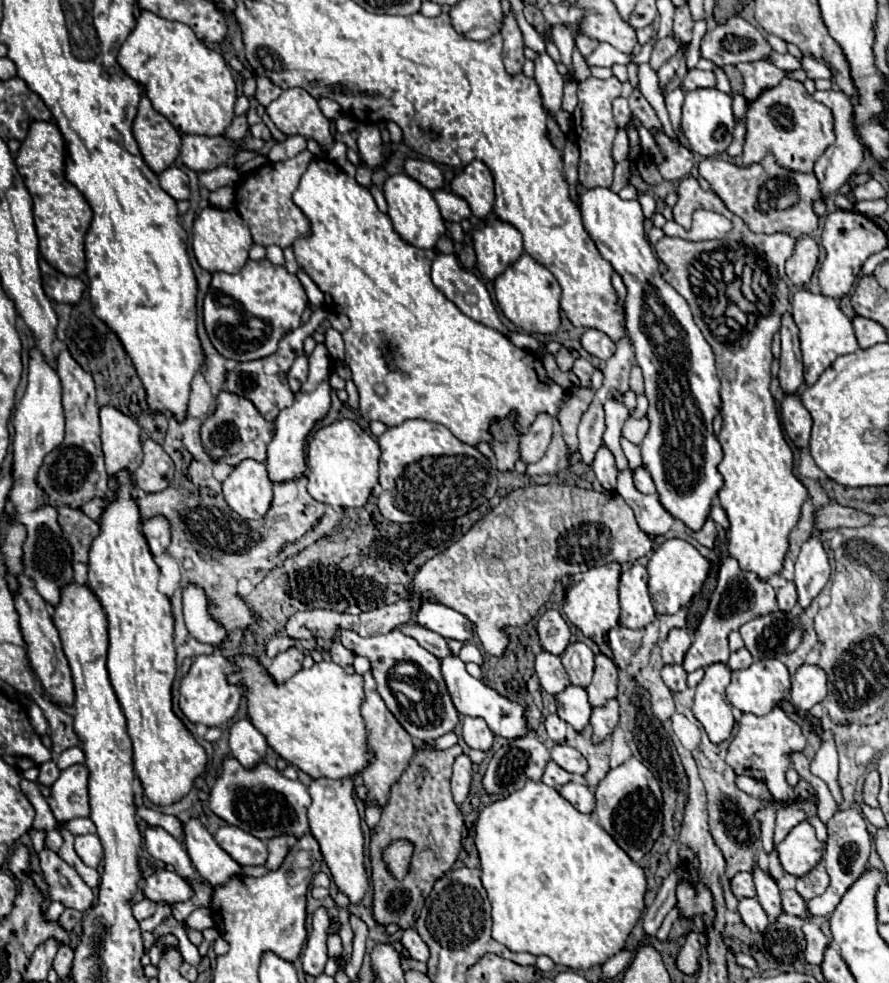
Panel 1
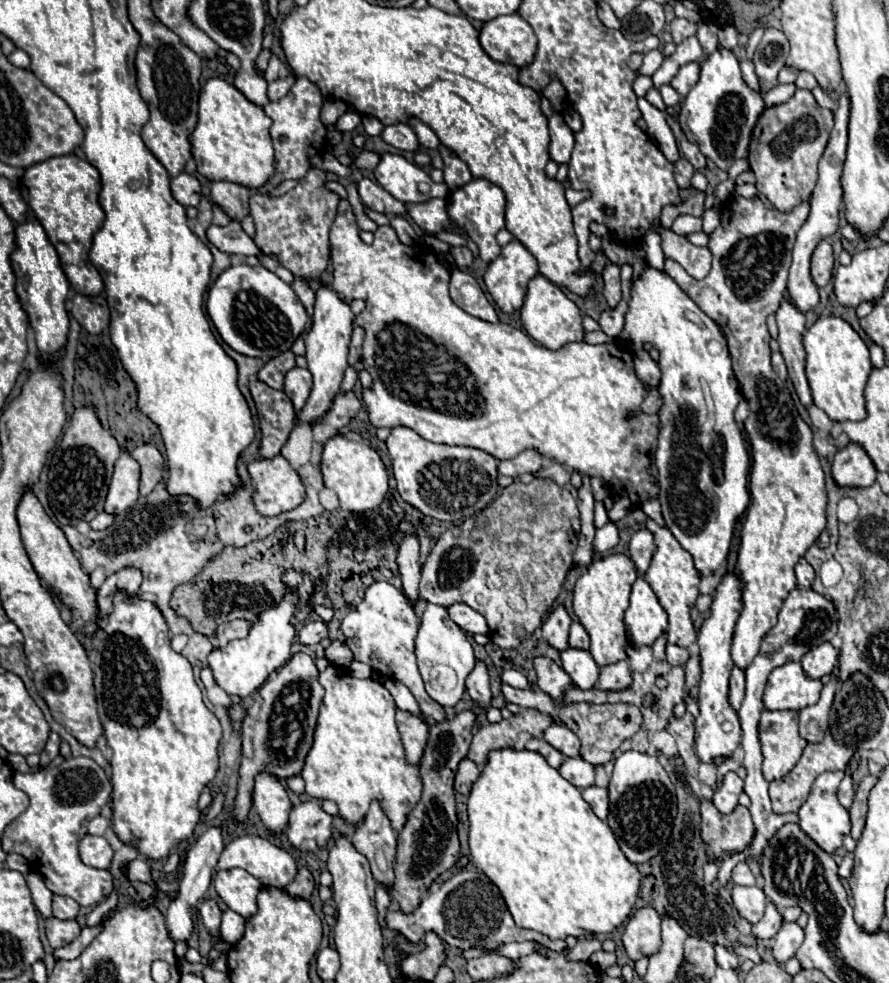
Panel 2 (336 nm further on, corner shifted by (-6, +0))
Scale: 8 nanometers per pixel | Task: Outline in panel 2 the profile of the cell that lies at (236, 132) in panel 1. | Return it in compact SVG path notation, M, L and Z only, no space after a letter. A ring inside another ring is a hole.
M288 74L288 78L270 82L270 86L268 86L268 96L270 96L270 100L280 100L282 96L286 96L294 82L296 82L296 74Z

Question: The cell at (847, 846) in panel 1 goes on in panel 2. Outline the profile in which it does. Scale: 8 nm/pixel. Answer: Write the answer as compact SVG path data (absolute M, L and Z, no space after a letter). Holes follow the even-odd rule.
M786 922L774 936L774 942L770 942L772 956L776 958L776 962L784 964L788 958L792 958L796 954L796 950L800 948L802 942L804 942L804 930L796 922Z

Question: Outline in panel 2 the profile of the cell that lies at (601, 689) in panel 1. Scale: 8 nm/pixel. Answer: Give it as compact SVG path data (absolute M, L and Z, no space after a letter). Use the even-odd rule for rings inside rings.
M608 554L604 558L596 558L586 572L578 578L574 588L574 614L580 624L590 634L590 654L594 656L598 666L614 664L616 660L624 660L626 656L626 628L624 628L624 612L628 608L628 596L634 580L638 578L632 560L626 554Z

